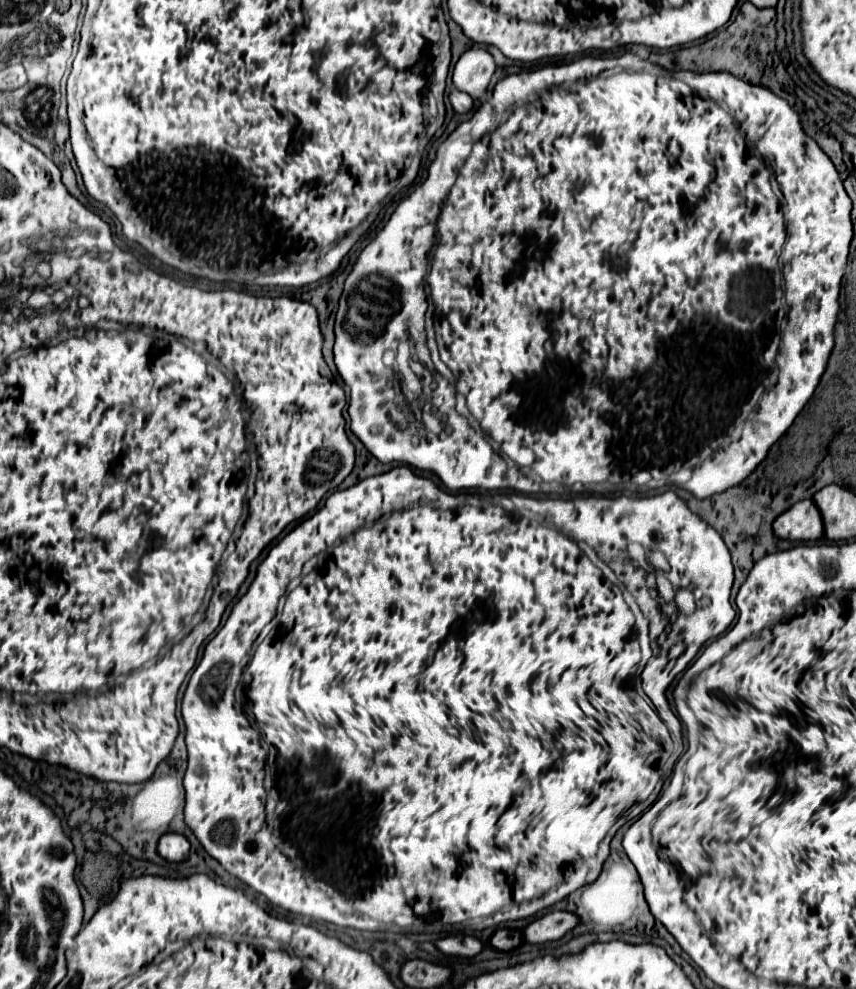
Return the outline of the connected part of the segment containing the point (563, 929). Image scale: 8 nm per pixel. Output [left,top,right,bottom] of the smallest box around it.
[525,912,581,942]

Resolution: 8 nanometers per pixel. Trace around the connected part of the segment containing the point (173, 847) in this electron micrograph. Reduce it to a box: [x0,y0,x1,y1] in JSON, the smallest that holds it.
[157,832,189,862]

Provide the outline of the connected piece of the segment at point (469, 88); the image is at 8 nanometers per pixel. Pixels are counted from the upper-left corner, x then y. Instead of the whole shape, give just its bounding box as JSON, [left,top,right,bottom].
[453,50,495,98]

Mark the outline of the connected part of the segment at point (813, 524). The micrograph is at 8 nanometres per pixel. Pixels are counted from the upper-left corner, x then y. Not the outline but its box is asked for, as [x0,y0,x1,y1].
[773,500,823,542]

